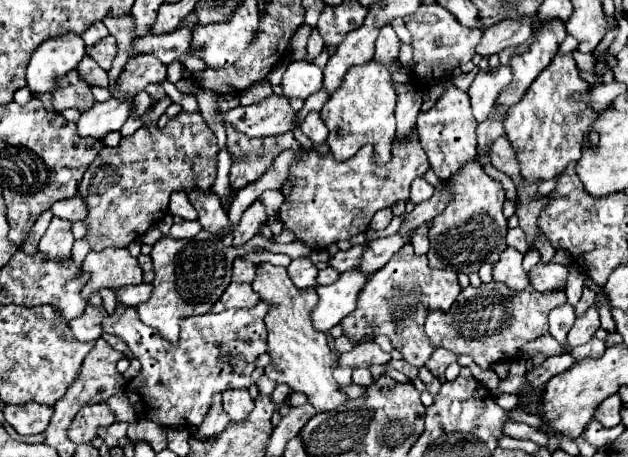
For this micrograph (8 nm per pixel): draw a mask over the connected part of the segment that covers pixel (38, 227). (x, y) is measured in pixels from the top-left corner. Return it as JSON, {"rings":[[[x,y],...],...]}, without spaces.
{"rings":[[[46,210],[44,211],[37,219],[36,223],[34,223],[30,235],[28,237],[28,243],[22,247],[22,251],[38,251],[38,243],[40,241],[40,237],[44,235],[46,232],[49,223],[52,219],[52,211]]]}

